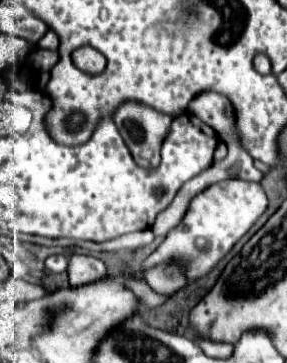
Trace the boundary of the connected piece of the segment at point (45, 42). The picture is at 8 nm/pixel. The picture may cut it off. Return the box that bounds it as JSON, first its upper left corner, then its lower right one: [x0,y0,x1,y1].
[37,31,59,51]

